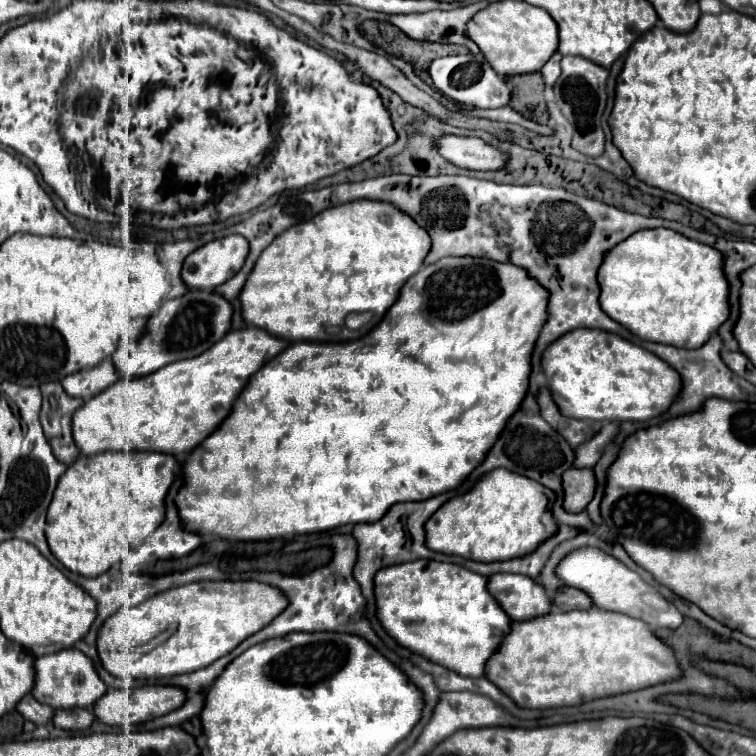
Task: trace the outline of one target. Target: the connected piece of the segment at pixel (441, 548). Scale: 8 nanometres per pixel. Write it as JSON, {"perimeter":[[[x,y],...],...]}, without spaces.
{"perimeter":[[[494,468],[470,492],[448,500],[430,516],[426,522],[426,546],[442,554],[458,554],[478,562],[520,558],[534,552],[540,542],[556,532],[550,512],[552,504],[554,492],[550,488],[526,476],[516,476],[516,472],[508,472],[506,468]]]}

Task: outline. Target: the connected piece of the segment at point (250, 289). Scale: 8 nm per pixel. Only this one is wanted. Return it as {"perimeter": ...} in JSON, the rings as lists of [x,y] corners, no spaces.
{"perimeter":[[[356,200],[356,204],[344,204],[340,208],[328,208],[324,212],[320,212],[320,216],[314,216],[312,220],[304,222],[304,224],[296,224],[292,228],[288,228],[288,232],[282,232],[280,236],[276,236],[276,240],[260,254],[260,258],[256,260],[242,292],[240,292],[240,302],[242,302],[242,318],[246,320],[246,324],[256,326],[266,330],[268,334],[274,334],[286,342],[296,342],[296,340],[308,340],[308,342],[324,342],[326,340],[326,328],[328,326],[342,326],[344,318],[350,312],[374,312],[378,316],[384,316],[384,312],[396,302],[396,296],[402,288],[402,284],[420,270],[426,254],[430,250],[430,240],[428,234],[414,224],[414,220],[410,216],[404,216],[404,212],[392,208],[392,204],[380,204],[374,200]]]}

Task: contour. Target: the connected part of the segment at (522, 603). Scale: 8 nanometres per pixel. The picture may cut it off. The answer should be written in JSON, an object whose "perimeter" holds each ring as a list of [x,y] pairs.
{"perimeter":[[[492,574],[488,576],[488,592],[510,620],[528,620],[550,610],[550,598],[542,584],[524,574]]]}

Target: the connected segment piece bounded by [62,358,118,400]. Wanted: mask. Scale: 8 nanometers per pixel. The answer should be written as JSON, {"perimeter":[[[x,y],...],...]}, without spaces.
{"perimeter":[[[108,358],[108,360],[102,360],[94,368],[86,368],[72,376],[66,376],[62,380],[62,386],[68,396],[88,400],[88,398],[100,394],[102,390],[106,390],[108,386],[112,386],[116,380],[118,380],[116,368],[112,368],[112,360]]]}

